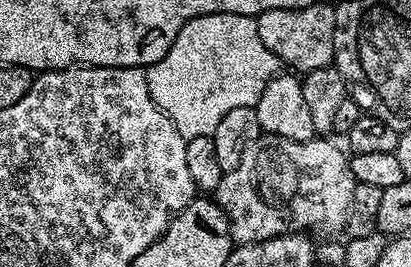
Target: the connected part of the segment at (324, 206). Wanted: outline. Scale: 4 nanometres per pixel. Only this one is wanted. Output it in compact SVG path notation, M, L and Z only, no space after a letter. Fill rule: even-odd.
M261 133L256 140L252 140L252 144L248 144L248 148L244 148L240 164L223 173L220 184L212 191L212 198L230 222L231 239L243 246L253 246L255 242L278 238L282 234L310 230L318 234L334 234L337 230L341 231L354 205L355 185L350 158L342 155L341 148L333 146L325 137L315 136L312 140L297 142L284 140L284 136Z

